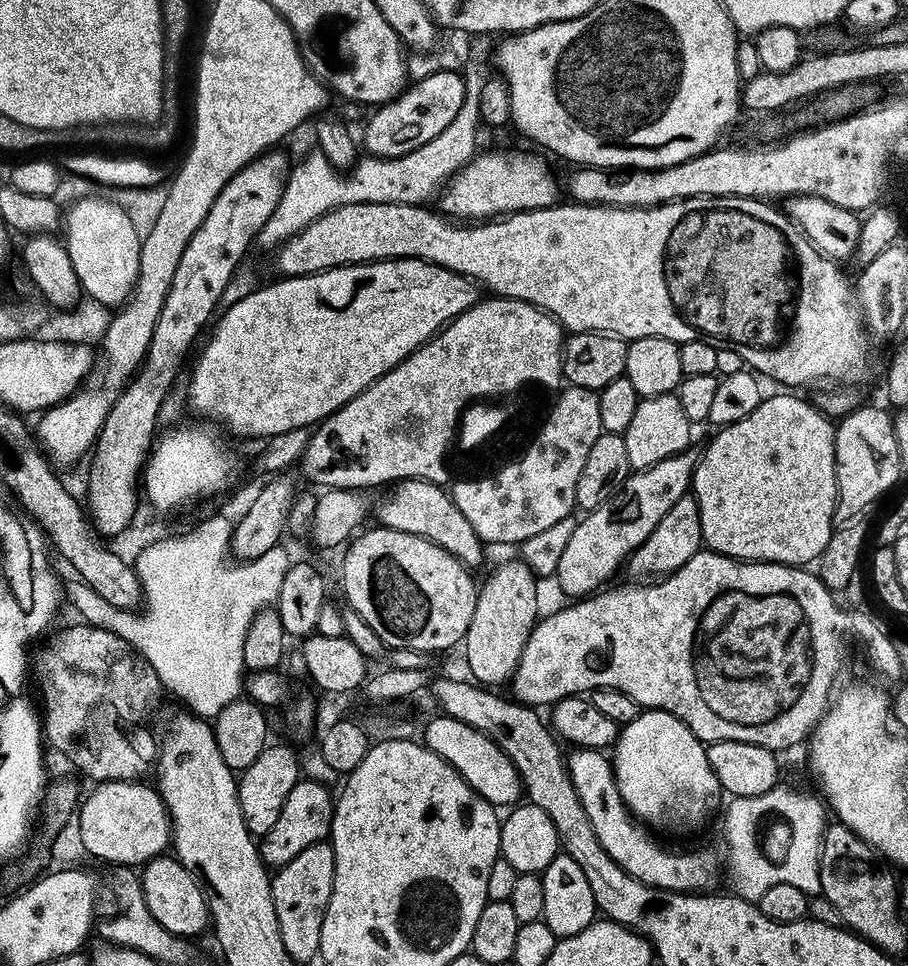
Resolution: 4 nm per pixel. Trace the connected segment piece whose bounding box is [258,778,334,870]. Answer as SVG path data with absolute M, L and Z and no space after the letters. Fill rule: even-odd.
M301 778L297 780L294 790L286 798L282 805L282 814L274 821L274 826L259 841L260 857L264 859L269 869L279 870L284 864L289 864L302 850L306 850L311 844L318 844L329 839L332 831L332 809L334 807L333 793L328 793L324 784L316 780Z

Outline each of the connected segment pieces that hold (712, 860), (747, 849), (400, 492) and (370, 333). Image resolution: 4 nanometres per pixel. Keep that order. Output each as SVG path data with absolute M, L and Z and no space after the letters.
M577 748L569 751L566 756L566 769L572 786L580 799L582 810L586 812L586 818L590 820L590 826L602 850L606 852L616 864L628 871L628 875L635 880L641 880L643 884L649 884L652 888L665 888L677 894L692 894L697 890L708 890L716 880L716 856L712 852L671 852L668 848L663 848L655 840L653 833L645 825L637 822L624 800L620 797L620 792L616 788L616 773L610 763L609 757L603 751L595 748Z
M777 786L766 794L734 796L727 801L724 844L728 847L728 876L735 895L758 902L762 894L766 894L770 886L778 886L778 882L790 882L790 886L798 886L798 890L810 898L817 895L826 808L813 796Z
M402 480L392 490L393 492L374 508L374 516L376 512L380 519L377 521L383 527L426 538L442 546L450 555L458 557L469 570L476 570L483 562L485 545L478 538L478 534L474 534L474 526L466 522L462 510L454 506L451 495L441 485L429 480Z
M374 260L370 264L347 264L341 268L331 268L325 272L315 272L309 276L289 276L276 278L273 284L259 286L246 298L235 302L228 310L219 313L215 321L216 329L207 333L208 341L200 353L197 351L196 365L192 368L192 377L188 380L188 400L200 416L205 416L213 425L221 424L228 432L236 436L262 436L269 438L283 434L295 428L311 429L330 414L334 414L346 402L350 402L362 390L366 390L382 374L398 366L414 350L435 336L444 325L449 324L458 314L462 314L478 299L477 285L467 276L454 270L446 270L437 264L425 260Z

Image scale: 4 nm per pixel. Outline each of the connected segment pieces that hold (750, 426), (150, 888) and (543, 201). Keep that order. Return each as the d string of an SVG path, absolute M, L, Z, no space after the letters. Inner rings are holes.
M788 394L792 396L768 396L765 395L760 405L746 418L742 418L733 424L725 424L719 429L720 432L708 444L708 449L699 453L696 469L692 475L691 495L696 495L694 507L698 514L698 532L703 543L711 551L721 552L724 556L731 556L733 560L741 562L767 562L770 564L790 564L793 566L808 566L811 562L819 561L826 542L830 542L834 517L836 514L836 430L833 421L821 412L815 403L803 400L803 395Z
M161 854L143 865L140 884L144 889L145 904L150 914L166 930L177 937L193 938L210 924L210 913L205 889L201 881L189 872L175 855Z
M484 152L476 154L456 175L448 180L443 189L439 207L449 217L460 222L483 222L493 218L508 215L509 212L529 212L535 208L550 208L557 203L556 196L562 192L562 188L556 185L556 176L548 164L535 160L532 156L511 156L504 152Z

